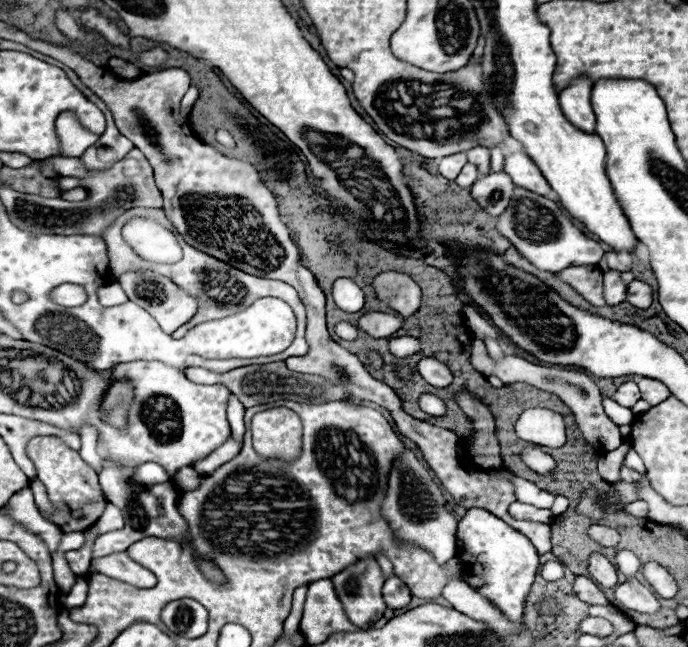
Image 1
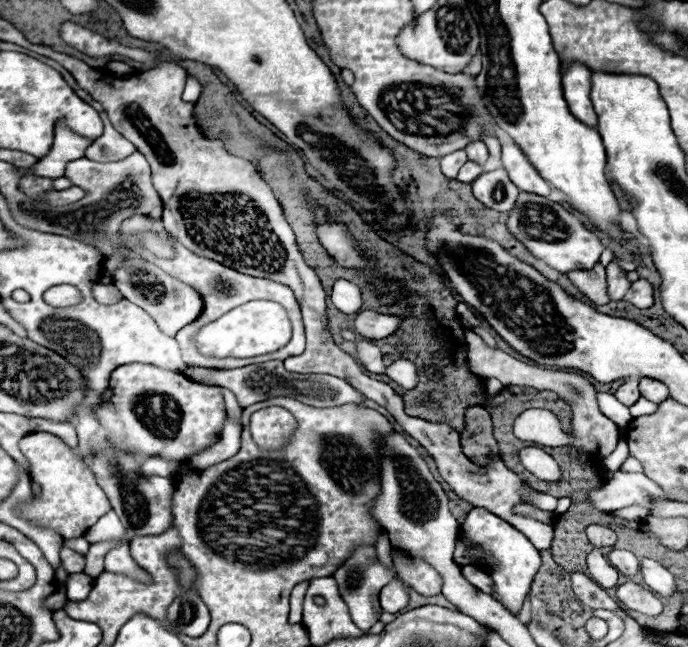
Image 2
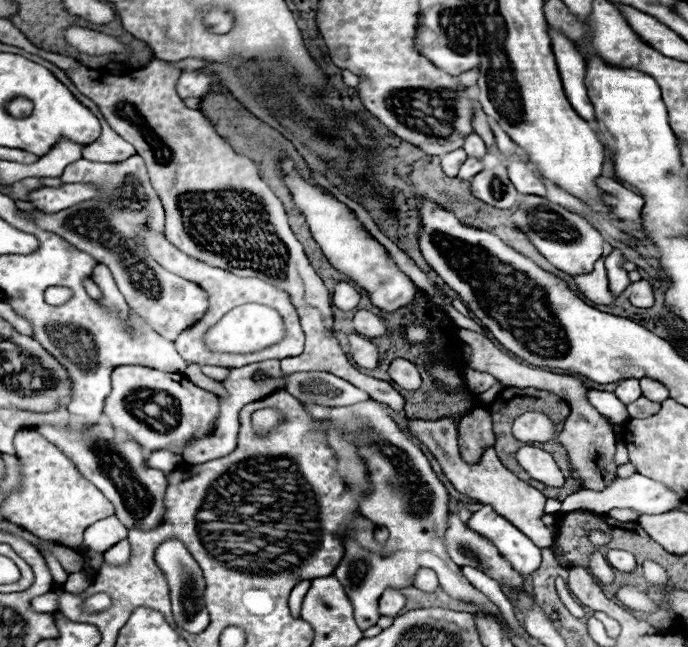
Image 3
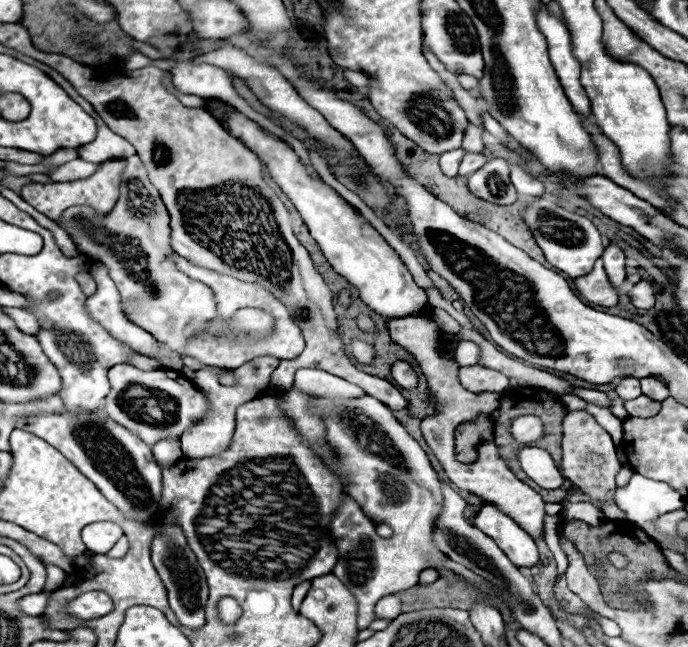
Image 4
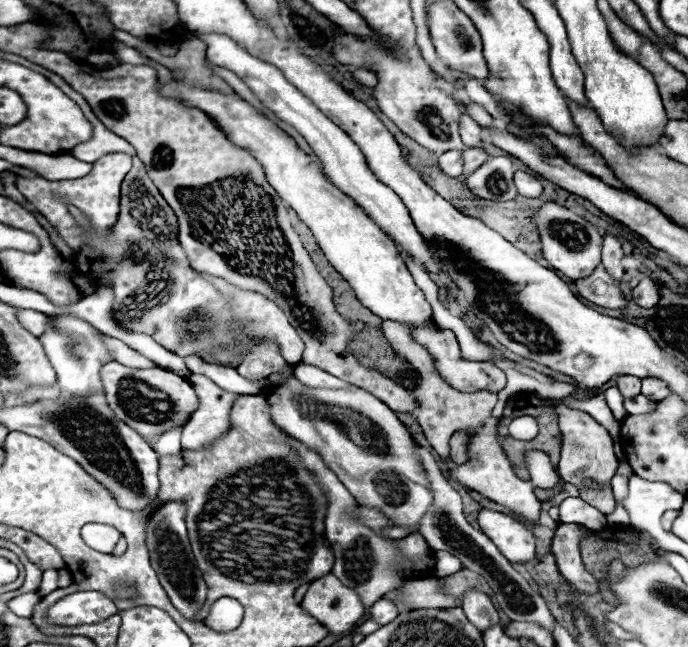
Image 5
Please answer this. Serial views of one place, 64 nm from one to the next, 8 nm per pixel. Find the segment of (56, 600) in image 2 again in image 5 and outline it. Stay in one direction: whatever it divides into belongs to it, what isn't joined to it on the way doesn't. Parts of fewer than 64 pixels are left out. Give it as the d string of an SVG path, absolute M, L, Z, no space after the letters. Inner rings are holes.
M36 592L22 594L22 596L12 598L10 608L12 608L12 612L14 612L16 616L20 616L20 618L30 618L30 616L32 616L32 608L38 604L38 600L42 600L42 596L38 596Z

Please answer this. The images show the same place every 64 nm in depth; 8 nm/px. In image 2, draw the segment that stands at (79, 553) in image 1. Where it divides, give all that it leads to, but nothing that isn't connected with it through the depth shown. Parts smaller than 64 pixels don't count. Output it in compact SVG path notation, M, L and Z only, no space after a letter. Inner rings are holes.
M66 546L60 548L60 560L62 560L62 566L66 572L74 574L74 572L84 572L84 564L86 564L86 558Z

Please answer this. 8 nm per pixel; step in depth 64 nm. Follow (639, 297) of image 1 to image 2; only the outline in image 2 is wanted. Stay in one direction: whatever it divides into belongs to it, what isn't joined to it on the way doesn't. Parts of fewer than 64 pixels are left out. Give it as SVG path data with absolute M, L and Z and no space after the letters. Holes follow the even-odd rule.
M636 280L632 282L632 288L628 292L628 302L632 302L636 308L650 308L652 306L652 284L648 280Z

